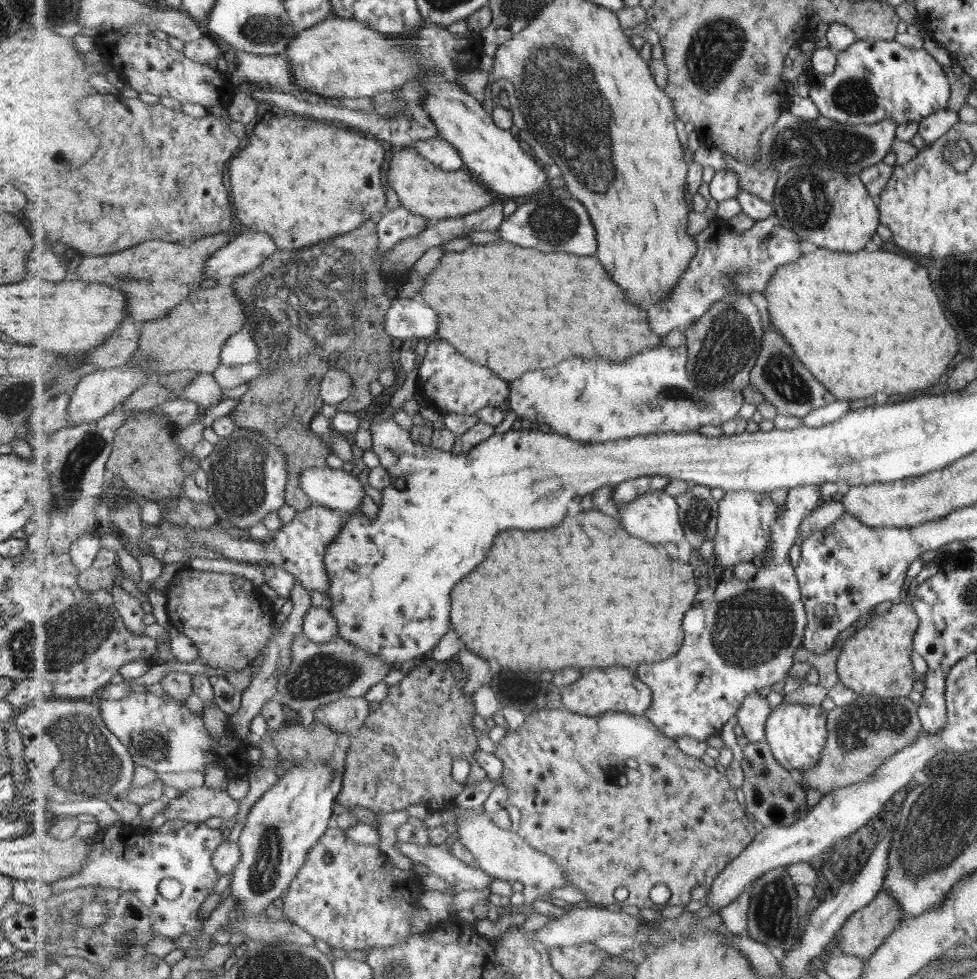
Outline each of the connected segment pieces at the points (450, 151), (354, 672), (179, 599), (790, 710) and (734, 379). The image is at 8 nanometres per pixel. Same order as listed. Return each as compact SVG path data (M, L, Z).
M441 138L419 140L407 148L415 148L420 156L435 164L435 167L447 172L455 172L465 168L459 150L447 140Z
M302 635L294 641L293 659L291 669L276 685L278 694L275 700L297 712L303 708L315 712L320 707L345 697L364 697L375 684L383 682L389 672L399 668L343 638L316 644Z
M182 567L165 591L169 621L199 648L200 659L211 667L243 672L262 653L274 636L273 603L260 594L259 586L244 576L215 572L195 572Z
M783 704L775 707L766 724L766 741L778 762L792 774L816 766L828 741L828 713L821 705Z
M737 290L723 300L719 300L710 308L706 315L698 319L686 333L689 346L689 357L686 366L691 374L691 380L699 388L731 388L743 390L750 384L751 371L763 351L763 328L761 314L749 294L739 294Z

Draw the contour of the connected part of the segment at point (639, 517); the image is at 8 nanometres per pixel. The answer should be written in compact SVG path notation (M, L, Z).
M665 490L647 492L639 498L635 498L629 504L616 504L619 511L619 523L625 524L625 528L639 538L645 538L645 542L651 544L664 544L665 542L681 542L686 540L686 528L680 520L680 506L676 497L669 496Z

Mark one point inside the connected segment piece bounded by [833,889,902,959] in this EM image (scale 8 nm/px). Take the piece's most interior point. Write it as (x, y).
(864, 932)

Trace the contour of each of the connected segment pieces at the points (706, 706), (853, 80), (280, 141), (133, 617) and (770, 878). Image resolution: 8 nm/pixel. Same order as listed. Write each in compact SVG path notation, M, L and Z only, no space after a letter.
M811 484L788 491L781 517L771 525L773 549L765 553L764 565L755 578L745 581L746 588L723 588L721 582L709 608L701 601L691 610L691 624L687 616L686 640L679 653L659 663L639 666L638 677L654 693L654 703L645 715L664 736L673 740L689 736L700 741L718 737L752 693L767 691L781 681L786 684L784 691L791 693L804 686L791 676L795 652L803 647L807 614L789 552L800 524L825 502L818 488L819 484Z
M873 38L859 40L847 50L838 52L838 63L833 74L809 76L809 96L819 107L827 120L849 124L875 124L883 119L893 119L895 123L918 123L935 110L945 109L949 100L949 84L935 62L923 48L914 48L899 44L898 41L885 41Z
M275 118L269 120L266 124L258 123L254 127L255 134L251 135L251 140L246 139L245 148L230 161L229 183L231 186L231 194L233 205L237 209L237 218L247 228L246 231L253 230L269 230L269 234L275 236L275 243L279 245L281 250L302 249L310 247L322 241L335 238L339 235L357 230L364 223L379 218L386 211L387 194L385 194L385 178L388 170L388 162L392 147L376 139L375 136L367 136L359 131L352 130L341 124L325 122L323 120L295 120L295 118Z
M111 586L110 589L112 595L115 596L115 606L119 608L126 628L137 637L145 635L147 624L145 623L145 610L141 606L142 602L119 586Z
M779 866L765 872L760 878L757 878L751 885L751 905L748 911L747 920L751 928L751 936L759 942L765 942L773 950L780 948L781 953L791 951L801 935L801 925L799 925L799 908L797 904L801 901L795 891L796 882L789 876L789 866Z

